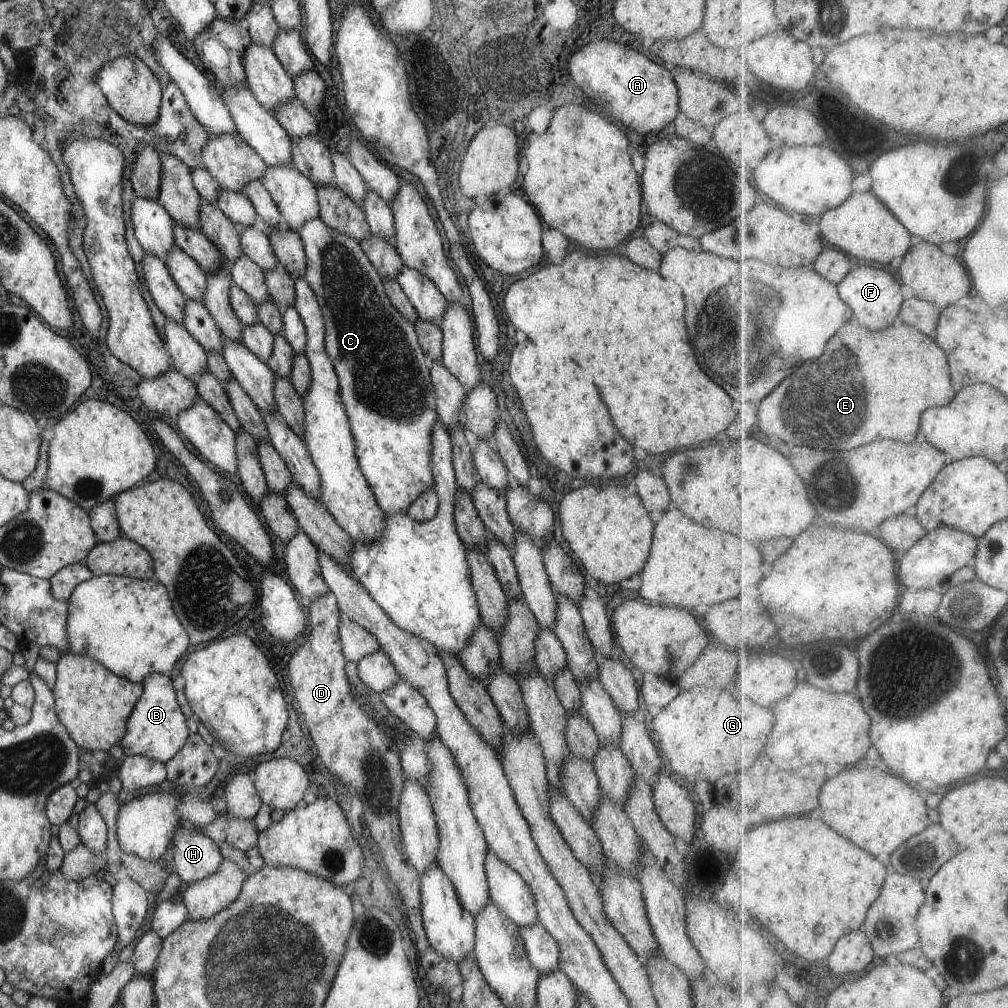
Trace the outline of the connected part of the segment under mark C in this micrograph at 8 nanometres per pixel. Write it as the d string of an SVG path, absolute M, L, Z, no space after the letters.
M318 216L316 219L307 219L298 232L307 266L305 269L305 280L308 282L310 288L316 296L316 300L320 309L322 310L325 320L325 349L327 355L332 361L336 376L339 380L340 398L344 404L344 410L348 416L348 422L354 436L356 444L356 456L358 464L363 472L380 508L388 514L406 514L408 508L412 506L414 500L418 500L419 494L424 494L426 490L434 488L434 474L432 474L432 428L438 422L438 415L436 414L435 400L436 394L432 380L430 380L429 361L426 353L420 348L418 344L418 337L416 336L415 326L408 322L396 308L390 303L388 296L386 296L382 282L383 278L374 269L366 254L362 251L361 245L358 241L350 236L344 235L331 227L328 227Z

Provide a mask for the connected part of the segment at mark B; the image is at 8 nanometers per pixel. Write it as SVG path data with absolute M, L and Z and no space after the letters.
M163 673L144 678L143 694L128 718L126 735L120 742L127 757L141 755L166 764L186 745L190 732L172 683L170 676Z

